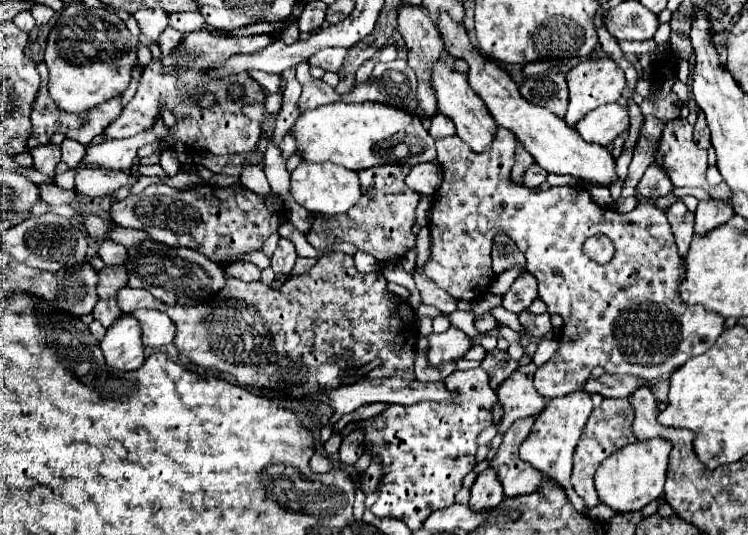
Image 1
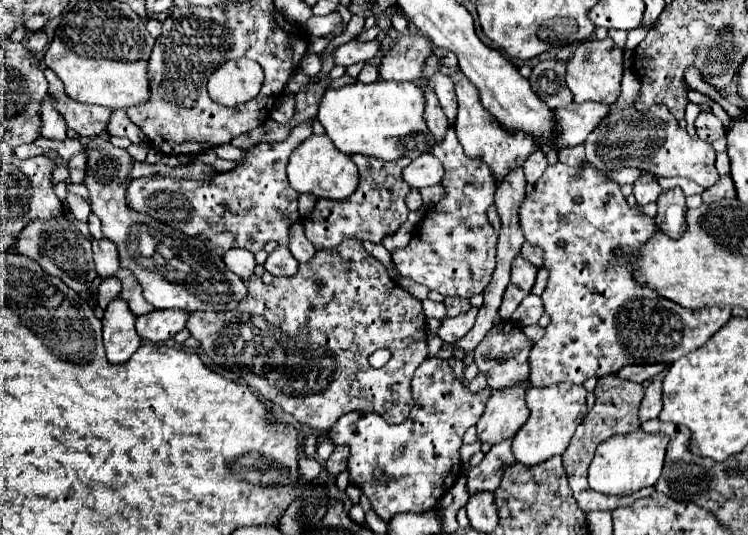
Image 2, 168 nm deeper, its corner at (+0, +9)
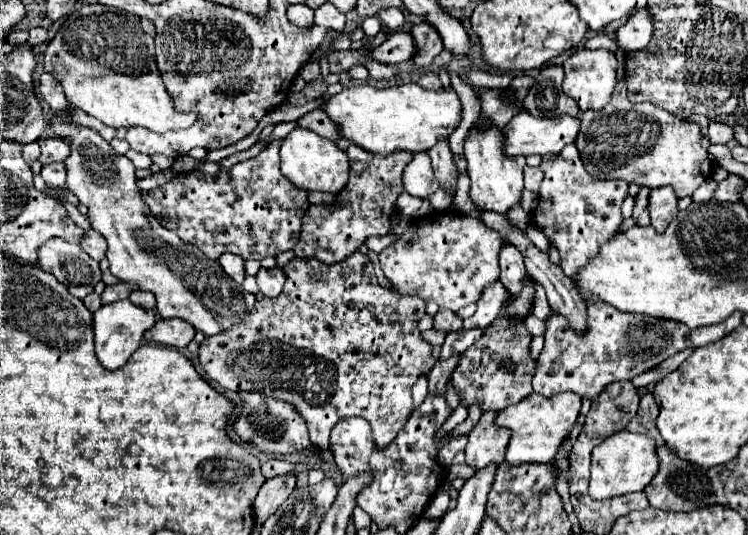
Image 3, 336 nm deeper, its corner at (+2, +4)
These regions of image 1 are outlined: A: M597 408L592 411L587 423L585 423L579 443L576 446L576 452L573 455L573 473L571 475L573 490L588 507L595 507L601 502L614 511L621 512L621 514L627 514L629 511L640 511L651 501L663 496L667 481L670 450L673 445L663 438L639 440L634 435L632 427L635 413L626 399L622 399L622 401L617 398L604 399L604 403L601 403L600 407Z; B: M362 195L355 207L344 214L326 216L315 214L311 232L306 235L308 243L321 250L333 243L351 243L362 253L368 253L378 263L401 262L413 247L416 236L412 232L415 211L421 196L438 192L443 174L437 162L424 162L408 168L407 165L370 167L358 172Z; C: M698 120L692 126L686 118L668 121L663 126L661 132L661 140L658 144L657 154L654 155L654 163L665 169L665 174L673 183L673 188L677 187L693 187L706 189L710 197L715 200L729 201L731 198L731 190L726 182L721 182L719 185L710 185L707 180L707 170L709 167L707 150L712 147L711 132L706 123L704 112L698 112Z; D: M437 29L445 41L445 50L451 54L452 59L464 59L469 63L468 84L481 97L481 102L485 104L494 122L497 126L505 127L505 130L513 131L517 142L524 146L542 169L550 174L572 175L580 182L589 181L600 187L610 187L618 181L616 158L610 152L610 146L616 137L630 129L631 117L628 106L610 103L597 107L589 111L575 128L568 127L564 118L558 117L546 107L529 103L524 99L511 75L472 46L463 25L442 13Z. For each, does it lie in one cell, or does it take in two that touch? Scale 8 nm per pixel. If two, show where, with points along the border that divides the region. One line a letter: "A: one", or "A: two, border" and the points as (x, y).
A: two, border (639, 440), (622, 446), (610, 454), (596, 468), (593, 483), (600, 501)
B: two, border (410, 168), (404, 181), (420, 196)
C: two, border (693, 126), (692, 138), (706, 150)
D: two, border (575, 128), (585, 140), (609, 147)

